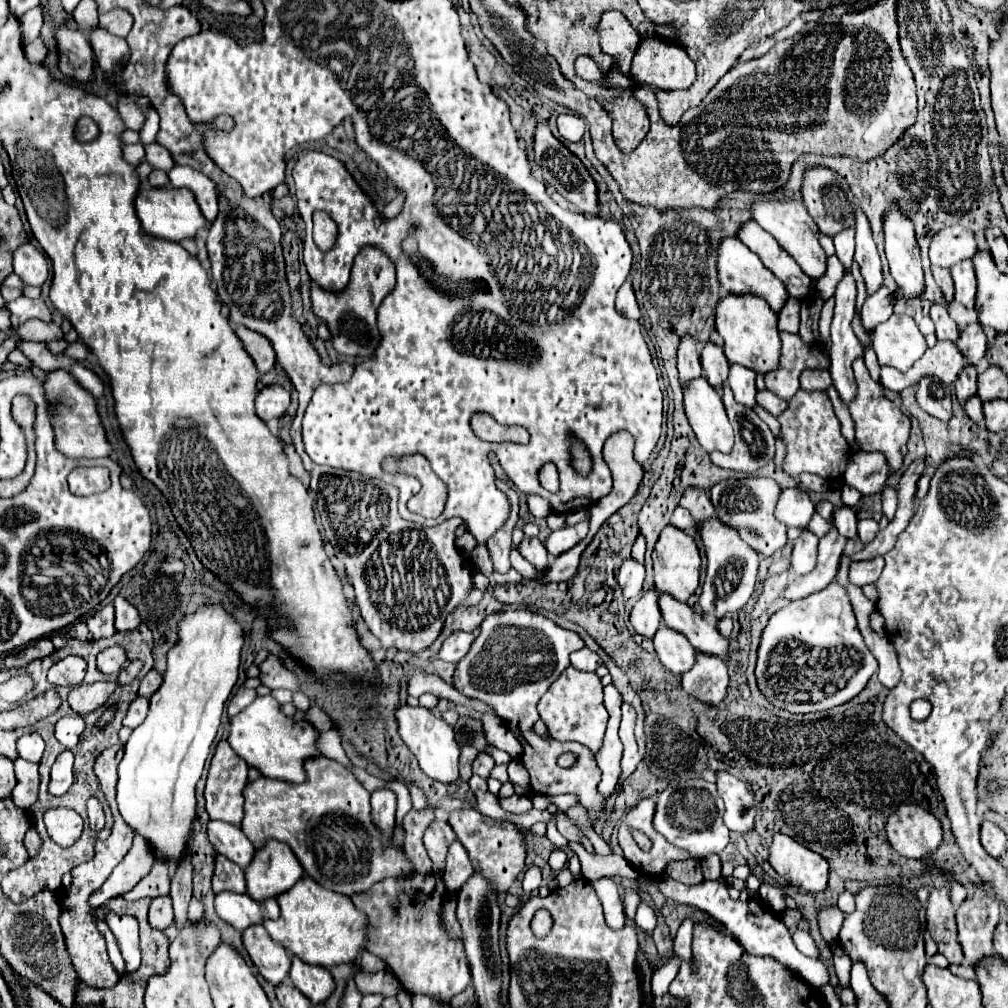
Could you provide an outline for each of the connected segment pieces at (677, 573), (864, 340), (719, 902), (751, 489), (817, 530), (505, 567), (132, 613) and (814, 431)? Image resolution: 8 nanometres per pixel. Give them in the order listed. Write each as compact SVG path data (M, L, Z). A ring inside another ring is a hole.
M668 524L656 542L652 560L654 560L656 590L668 592L670 596L674 596L680 602L686 602L696 592L696 588L700 584L700 580L698 580L700 578L700 552L698 552L694 538L686 530L680 530L680 528Z
M856 310L856 316L854 316L854 320L852 320L852 328L863 346L871 343L870 336L865 331L864 326L860 324L860 314L858 314L858 310Z
M640 874L636 878L636 884L640 888L644 888L644 884L656 884L660 888L660 892L670 898L672 902L678 902L678 904L688 904L688 906L694 906L706 914L710 914L714 920L718 920L720 924L726 926L726 930L738 940L738 944L752 956L772 956L776 958L780 964L786 964L788 968L792 968L794 972L798 972L802 978L806 978L809 984L815 987L821 988L830 983L830 976L826 966L819 959L813 959L804 956L802 952L798 952L798 948L794 946L792 942L792 936L788 932L788 928L784 926L784 922L758 898L750 898L748 902L740 902L740 900L732 900L730 894L728 894L728 888L726 884L718 882L718 880L712 880L712 882L700 882L700 884L694 884L694 886L686 886L682 882L676 882L672 880L670 876L662 874L662 876L644 876Z
M742 478L742 480L720 480L712 490L712 504L720 520L734 524L746 544L760 552L760 556L772 556L786 544L786 526L774 518L774 504L778 500L780 486L772 478Z
M815 512L812 520L810 520L810 524L808 524L808 528L810 528L810 532L814 532L816 536L824 536L826 532L830 532L832 526L828 526L828 522L822 520L822 518L818 516L818 513Z
M498 484L506 496L510 498L510 504L512 504L512 512L510 512L510 518L506 520L506 524L494 534L490 536L490 540L486 542L488 546L488 554L490 554L490 560L494 564L494 572L498 574L508 574L510 570L510 560L508 560L508 554L510 554L510 548L512 548L512 530L518 522L518 492L508 492L502 484Z
M116 596L114 608L116 608L116 630L128 632L128 630L134 630L140 626L142 618L140 618L138 610L128 600L124 600L122 596Z
M798 390L798 394L790 400L788 408L778 416L778 422L780 422L780 438L784 440L786 446L782 470L788 476L798 478L802 472L810 472L810 474L820 474L824 480L830 482L842 478L846 460L850 456L850 446L840 432L840 422L834 416L826 392Z

